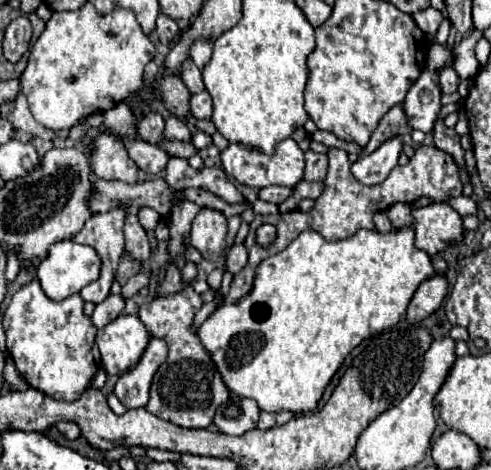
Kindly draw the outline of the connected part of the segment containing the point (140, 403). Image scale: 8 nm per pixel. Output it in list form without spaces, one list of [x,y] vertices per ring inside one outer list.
[[[151,338],[139,364],[119,376],[113,392],[125,408],[143,408],[147,404],[153,374],[157,372],[159,364],[165,362],[165,358],[167,344],[159,338]]]

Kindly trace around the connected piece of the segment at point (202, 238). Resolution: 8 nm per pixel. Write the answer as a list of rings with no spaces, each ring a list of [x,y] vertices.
[[[201,208],[191,226],[191,244],[209,262],[215,262],[225,252],[227,218],[211,208]]]

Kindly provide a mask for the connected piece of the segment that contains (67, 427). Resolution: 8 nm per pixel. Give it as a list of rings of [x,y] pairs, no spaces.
[[[59,422],[59,424],[57,424],[57,430],[59,430],[61,434],[65,434],[69,440],[79,438],[79,434],[81,434],[81,430],[79,430],[79,426],[77,426],[75,422]]]

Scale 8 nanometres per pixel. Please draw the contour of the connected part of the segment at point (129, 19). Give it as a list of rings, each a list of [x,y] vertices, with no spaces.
[[[87,2],[77,12],[53,12],[53,16],[47,20],[43,34],[31,48],[27,68],[21,74],[21,92],[27,96],[29,110],[41,126],[49,130],[69,130],[79,124],[81,118],[93,112],[101,112],[109,100],[117,104],[139,92],[143,86],[143,68],[149,60],[153,60],[153,56],[155,46],[143,34],[131,10],[117,8],[107,16],[99,16]]]

